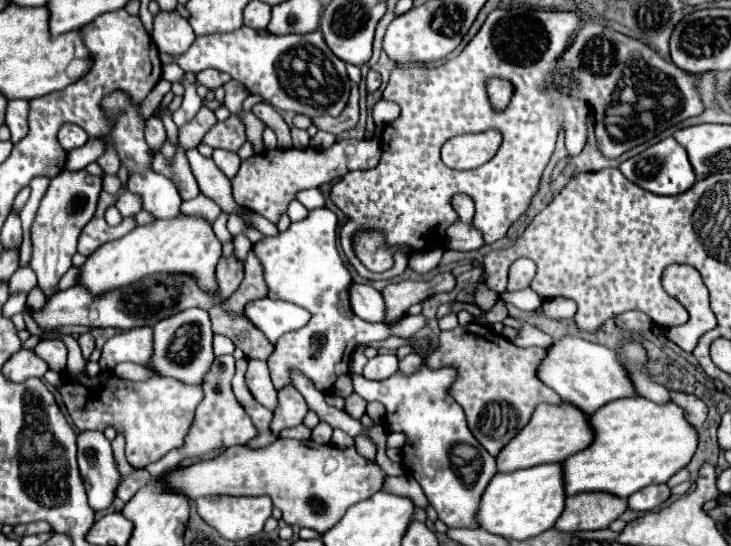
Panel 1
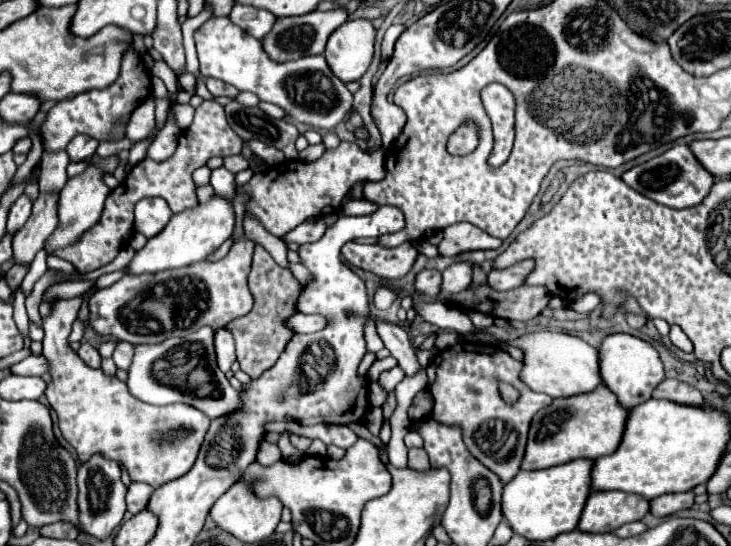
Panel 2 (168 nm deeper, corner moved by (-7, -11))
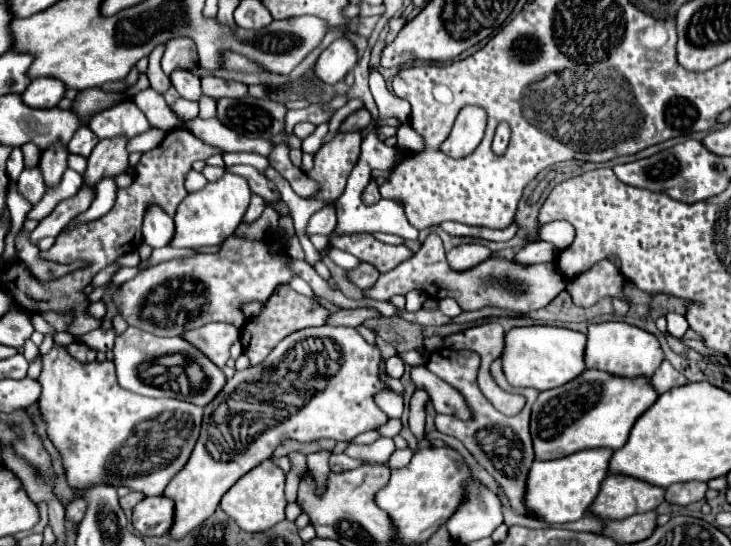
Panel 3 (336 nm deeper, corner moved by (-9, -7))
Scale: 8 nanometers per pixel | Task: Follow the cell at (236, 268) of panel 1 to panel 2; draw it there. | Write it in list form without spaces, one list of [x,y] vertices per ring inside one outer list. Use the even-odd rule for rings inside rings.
[[[236,240],[230,252],[218,262],[194,262],[184,268],[156,274],[126,274],[116,284],[96,290],[90,298],[90,326],[104,336],[114,336],[130,344],[160,344],[170,336],[188,336],[202,326],[224,328],[232,320],[246,316],[254,298],[248,288],[254,242]]]

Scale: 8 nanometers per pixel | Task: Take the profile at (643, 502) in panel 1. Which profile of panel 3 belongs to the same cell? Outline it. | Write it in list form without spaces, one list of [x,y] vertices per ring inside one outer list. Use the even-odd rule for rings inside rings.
[[[678,482],[666,488],[666,502],[678,504],[678,506],[688,506],[692,502],[698,502],[704,498],[704,492],[708,486],[704,482]]]

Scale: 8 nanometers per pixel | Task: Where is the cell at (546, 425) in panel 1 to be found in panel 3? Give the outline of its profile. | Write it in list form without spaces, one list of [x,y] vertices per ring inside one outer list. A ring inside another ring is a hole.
[[[588,370],[560,388],[540,392],[530,420],[536,460],[556,460],[588,448],[616,450],[624,446],[632,424],[656,398],[648,378],[628,380],[602,370]]]

